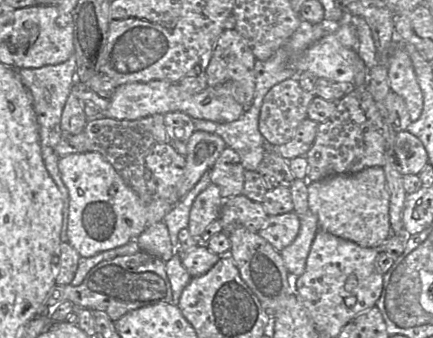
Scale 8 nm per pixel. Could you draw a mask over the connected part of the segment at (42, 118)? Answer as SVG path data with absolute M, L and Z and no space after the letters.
M74 53L67 61L57 65L46 65L41 68L22 68L19 70L19 75L24 86L32 98L32 105L37 117L39 125L40 147L44 160L45 167L59 188L63 198L63 224L60 233L61 242L68 242L68 214L69 214L69 193L68 189L63 183L58 161L60 157L55 153L54 149L49 145L49 136L51 131L60 127L60 121L67 99L74 85L74 75L76 73L76 54Z

